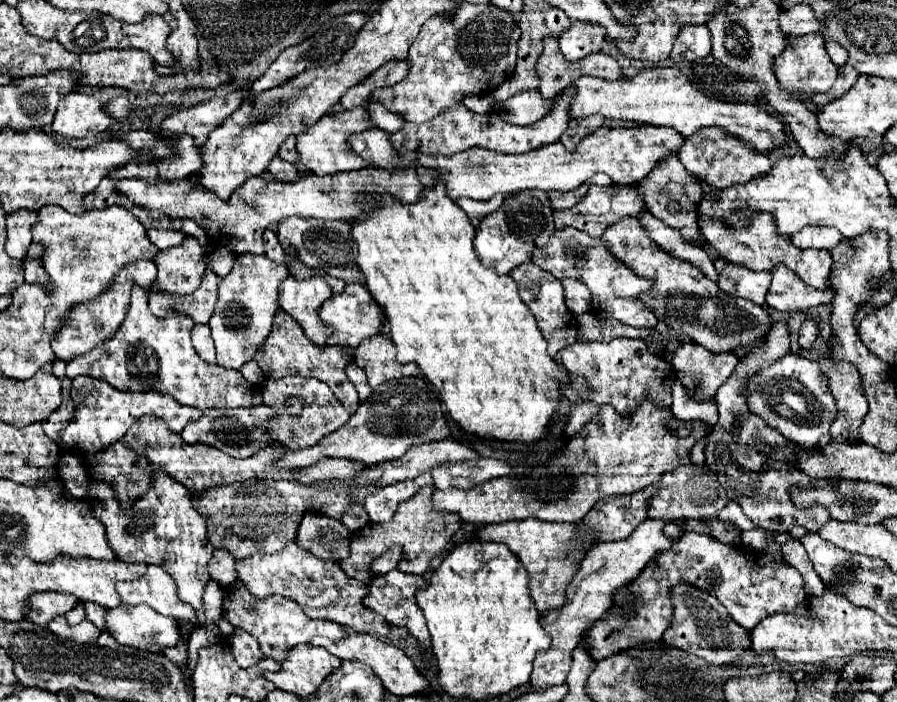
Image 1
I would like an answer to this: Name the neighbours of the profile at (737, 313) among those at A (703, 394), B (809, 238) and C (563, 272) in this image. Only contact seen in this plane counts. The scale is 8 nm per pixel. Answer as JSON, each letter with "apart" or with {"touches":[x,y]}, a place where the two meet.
{"A":{"touches":[709,350]},"B":"apart","C":{"touches":[636,274]}}

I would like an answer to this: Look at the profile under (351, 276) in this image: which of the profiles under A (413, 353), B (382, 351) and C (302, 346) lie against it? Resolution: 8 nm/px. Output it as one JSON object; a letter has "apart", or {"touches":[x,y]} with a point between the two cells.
{"A":{"touches":[357,254]},"B":"apart","C":"apart"}

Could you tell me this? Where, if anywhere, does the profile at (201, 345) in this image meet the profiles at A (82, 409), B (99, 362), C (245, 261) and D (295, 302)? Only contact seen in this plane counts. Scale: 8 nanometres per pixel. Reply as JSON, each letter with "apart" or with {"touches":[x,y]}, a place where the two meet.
{"A":"apart","B":{"touches":[196,349]},"C":{"touches":[213,342]},"D":"apart"}

